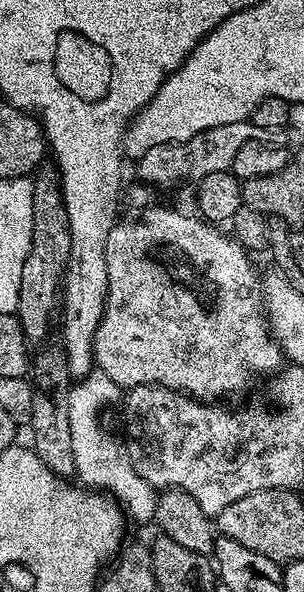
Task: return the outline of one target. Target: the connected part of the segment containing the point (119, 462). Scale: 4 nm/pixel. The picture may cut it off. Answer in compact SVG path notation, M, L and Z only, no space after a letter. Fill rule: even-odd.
M100 371L87 374L69 390L67 416L71 423L71 451L75 455L75 477L80 484L98 491L104 491L110 497L116 497L122 510L137 521L152 522L157 516L158 490L135 471L129 458L129 452L120 440L117 441L101 426L101 412L108 405L122 400L123 390L107 375Z

